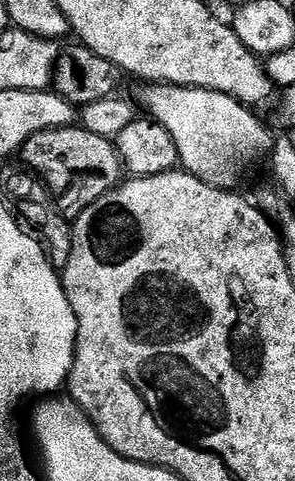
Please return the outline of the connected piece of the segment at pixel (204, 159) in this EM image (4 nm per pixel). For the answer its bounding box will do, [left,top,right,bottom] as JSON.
[139,83,275,189]

